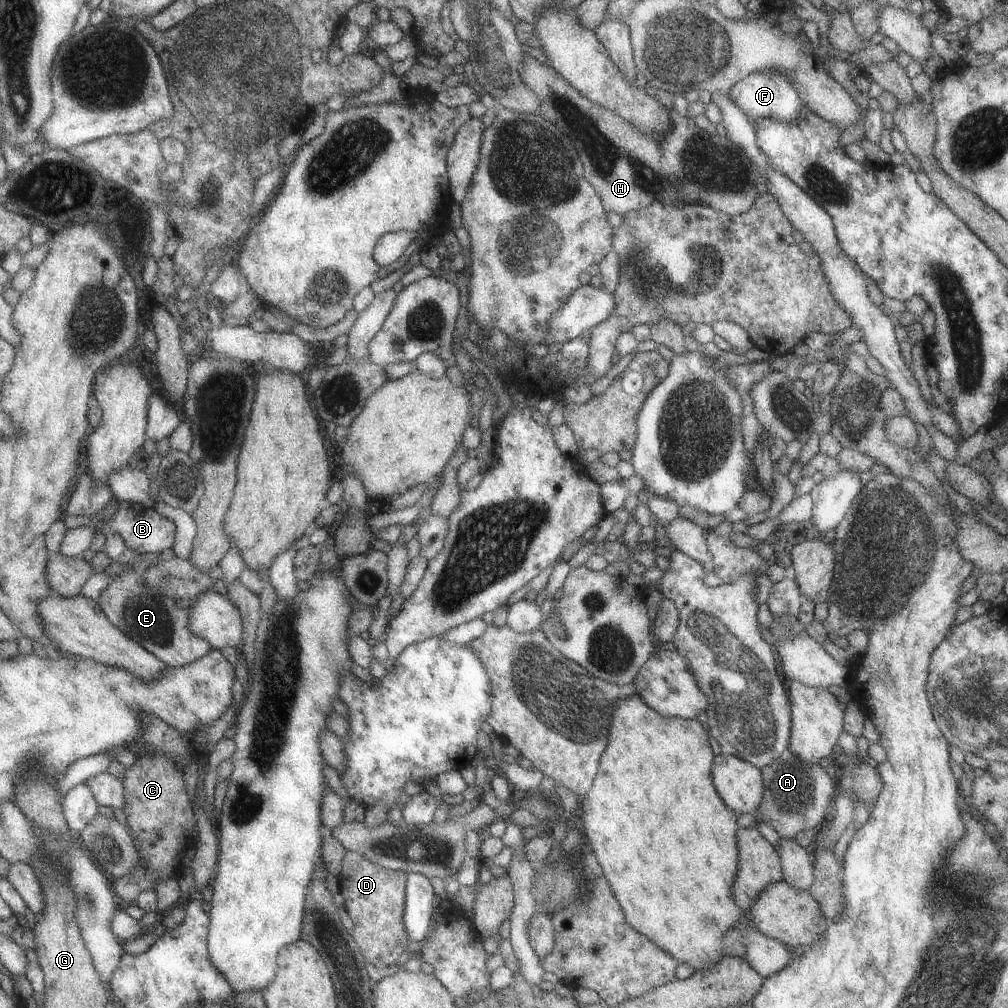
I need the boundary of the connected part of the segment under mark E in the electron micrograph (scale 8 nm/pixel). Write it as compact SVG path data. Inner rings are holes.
M155 553L139 554L134 559L139 563L127 572L111 576L111 582L96 601L113 626L136 640L167 667L180 667L201 658L211 648L204 640L187 630L188 608L179 609L174 599L155 594L142 584L142 572L150 564L158 561L157 557Z

